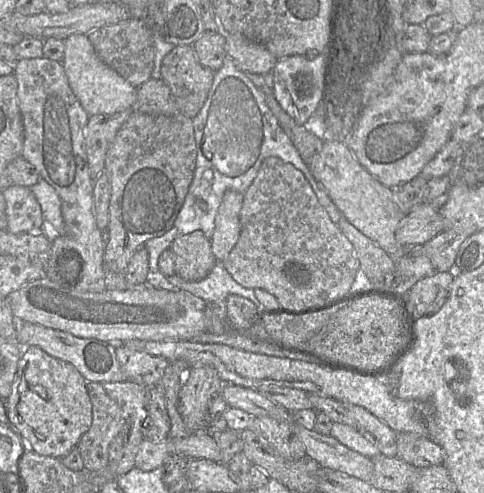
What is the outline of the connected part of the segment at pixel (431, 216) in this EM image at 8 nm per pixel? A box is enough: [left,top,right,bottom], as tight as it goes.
[395,203,445,247]

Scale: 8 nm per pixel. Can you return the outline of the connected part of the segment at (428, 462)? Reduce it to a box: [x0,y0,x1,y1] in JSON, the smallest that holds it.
[397,433,443,469]

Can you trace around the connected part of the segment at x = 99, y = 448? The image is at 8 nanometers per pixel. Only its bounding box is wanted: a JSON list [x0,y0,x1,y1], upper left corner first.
[77,382,123,470]

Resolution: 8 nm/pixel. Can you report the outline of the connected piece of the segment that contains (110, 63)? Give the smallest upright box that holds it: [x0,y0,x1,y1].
[87,18,155,89]

